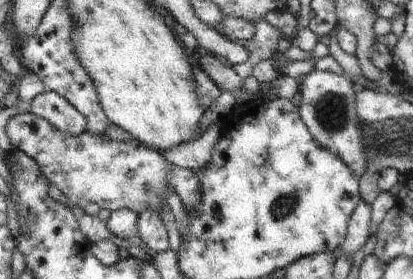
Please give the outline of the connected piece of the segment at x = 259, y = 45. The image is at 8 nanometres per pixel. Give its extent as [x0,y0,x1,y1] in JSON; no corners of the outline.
[232,21,286,80]

